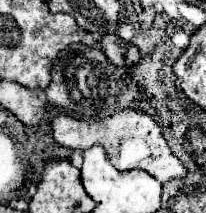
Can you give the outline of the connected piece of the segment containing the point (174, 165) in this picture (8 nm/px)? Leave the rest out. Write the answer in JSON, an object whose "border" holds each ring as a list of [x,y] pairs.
{"border":[[[120,110],[114,116],[98,122],[82,122],[66,114],[58,114],[52,120],[54,128],[54,138],[60,146],[70,148],[70,150],[86,150],[90,146],[100,144],[106,150],[108,160],[118,168],[118,170],[146,170],[150,176],[160,180],[162,184],[174,178],[184,178],[188,170],[182,166],[182,162],[170,152],[170,146],[166,144],[160,126],[144,112],[136,110]]]}

